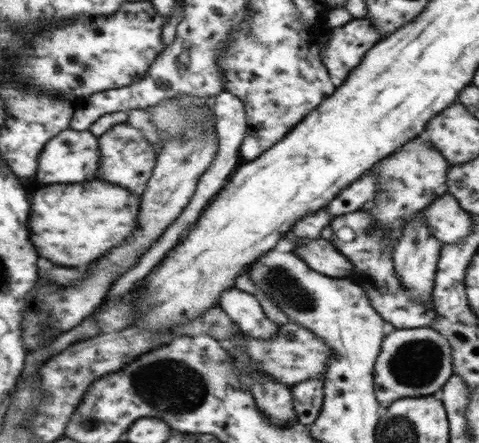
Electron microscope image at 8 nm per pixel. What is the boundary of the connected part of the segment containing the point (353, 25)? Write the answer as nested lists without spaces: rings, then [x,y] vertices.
[[[362,17],[324,36],[328,45],[320,57],[335,87],[342,85],[344,78],[362,62],[364,54],[382,38],[375,29],[368,18]]]

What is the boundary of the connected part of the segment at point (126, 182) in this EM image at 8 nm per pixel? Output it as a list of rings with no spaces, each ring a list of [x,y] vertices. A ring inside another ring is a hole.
[[[118,124],[98,137],[98,146],[100,146],[101,154],[98,162],[98,170],[100,170],[98,178],[120,185],[141,197],[146,190],[157,159],[156,149],[150,145],[144,133],[128,124]]]

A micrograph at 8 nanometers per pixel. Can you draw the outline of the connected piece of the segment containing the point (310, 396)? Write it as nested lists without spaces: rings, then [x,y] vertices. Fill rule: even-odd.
[[[314,378],[310,382],[305,381],[291,386],[298,423],[311,425],[318,418],[325,396],[323,378]]]

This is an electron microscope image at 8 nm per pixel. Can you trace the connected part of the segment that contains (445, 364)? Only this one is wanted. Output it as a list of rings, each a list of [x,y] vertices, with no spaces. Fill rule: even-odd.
[[[432,327],[394,329],[384,337],[374,368],[374,392],[379,404],[389,407],[400,398],[432,395],[454,375],[452,347]]]

